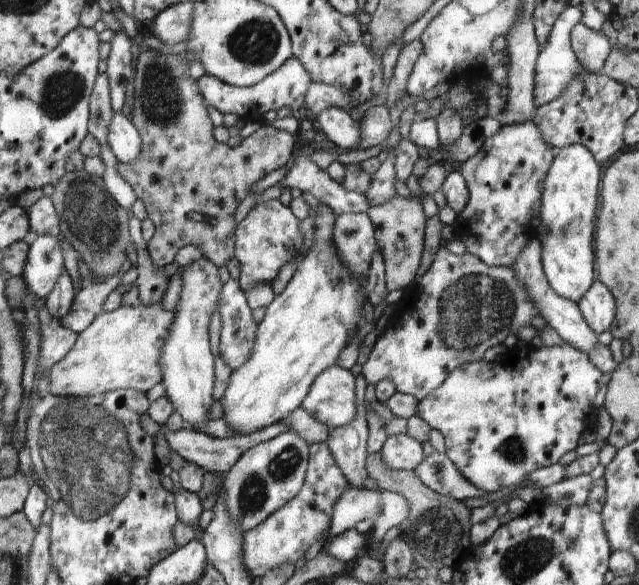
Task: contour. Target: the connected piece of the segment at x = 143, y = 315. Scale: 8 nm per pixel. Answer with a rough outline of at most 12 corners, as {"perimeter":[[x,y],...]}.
{"perimeter":[[161,301],[103,311],[48,370],[53,395],[164,378]]}

